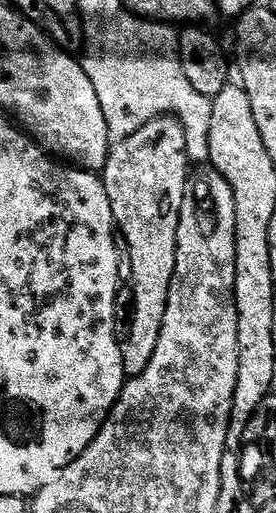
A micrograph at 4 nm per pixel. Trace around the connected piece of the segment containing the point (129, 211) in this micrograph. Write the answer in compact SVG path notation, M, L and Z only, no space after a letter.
M161 115L147 121L131 137L114 142L103 178L116 230L124 246L129 246L127 271L133 274L133 320L129 323L129 340L123 343L123 369L129 379L134 379L151 365L155 345L159 345L159 329L163 329L163 313L167 313L171 277L175 277L177 230L185 186L191 178L189 146L181 122L174 115Z

